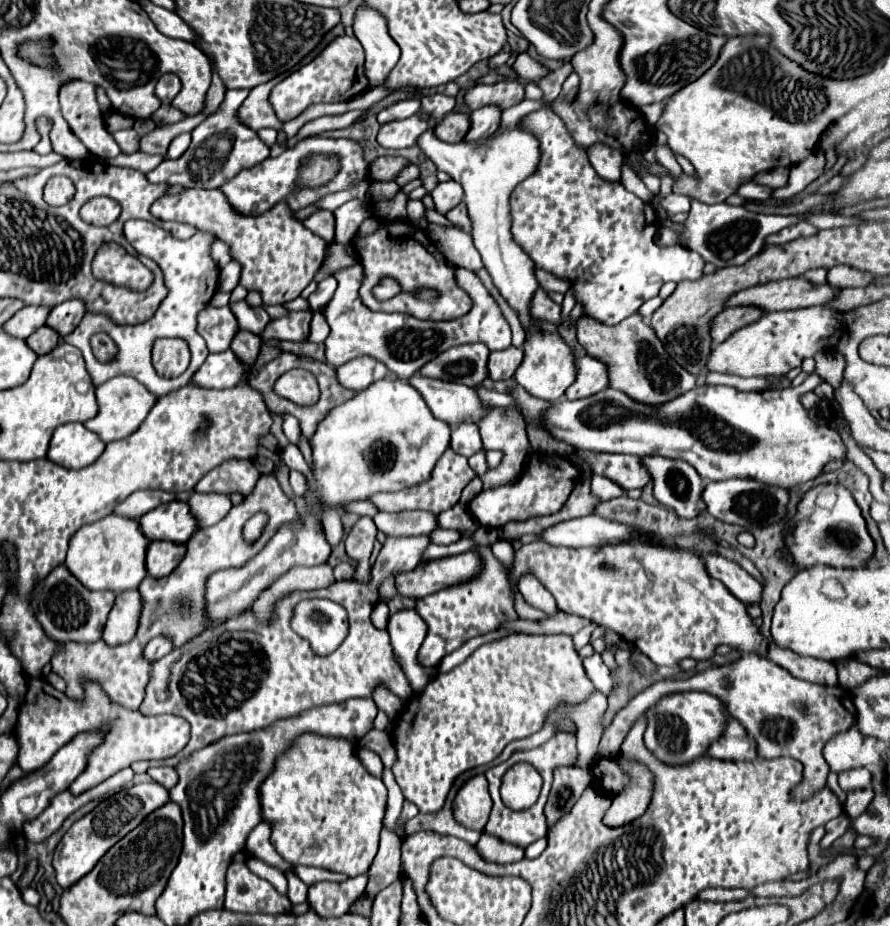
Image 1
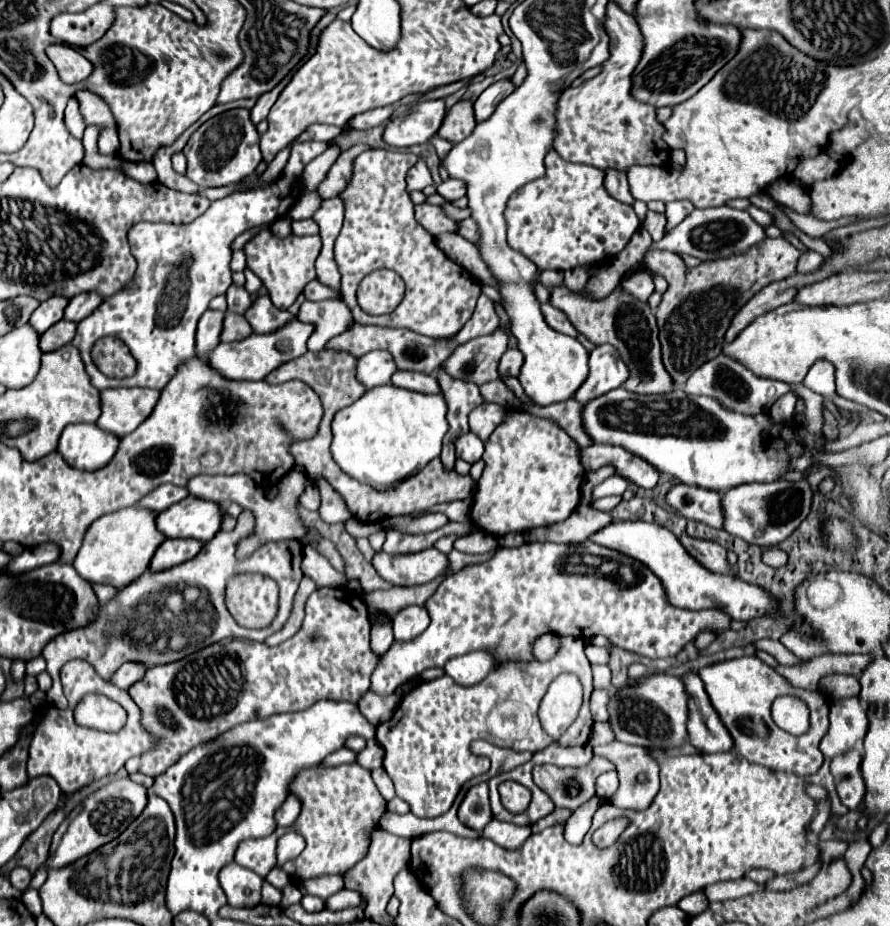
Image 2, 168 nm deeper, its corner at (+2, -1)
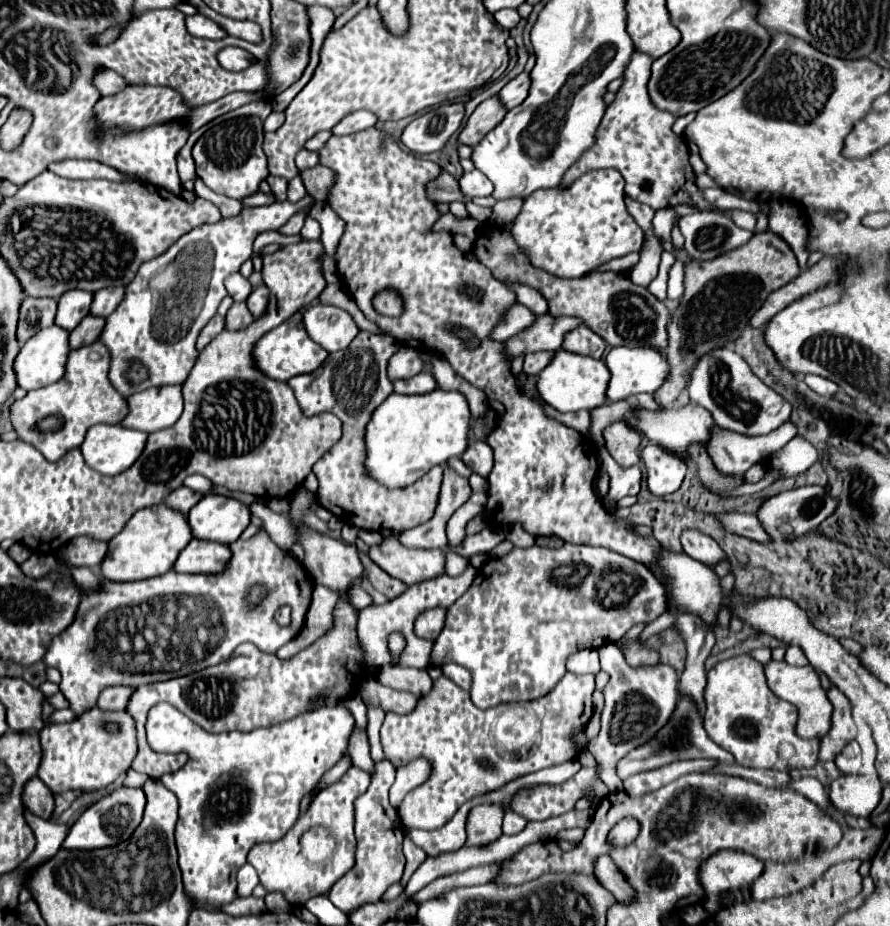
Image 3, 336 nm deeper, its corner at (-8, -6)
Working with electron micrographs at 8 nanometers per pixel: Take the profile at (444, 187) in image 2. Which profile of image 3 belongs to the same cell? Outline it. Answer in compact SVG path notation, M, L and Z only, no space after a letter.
M473 170L473 172L463 174L463 178L459 180L459 188L461 188L463 196L467 196L467 198L489 196L491 190L493 190L493 186L491 186L491 182L487 180L487 176L481 174L479 170Z

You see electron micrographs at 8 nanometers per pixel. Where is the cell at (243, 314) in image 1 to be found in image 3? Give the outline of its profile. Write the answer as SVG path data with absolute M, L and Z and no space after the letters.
M231 274L231 278L227 278L225 286L227 286L229 296L231 296L235 302L245 302L245 300L249 298L251 290L253 290L251 284L249 284L249 280L245 280L241 274Z

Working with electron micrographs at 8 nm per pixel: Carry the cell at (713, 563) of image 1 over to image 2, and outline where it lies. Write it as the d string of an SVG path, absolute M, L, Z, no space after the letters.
M681 535L679 541L705 569L709 569L713 573L735 575L735 571L727 563L727 551L719 543L695 539L695 537L689 537L689 535Z

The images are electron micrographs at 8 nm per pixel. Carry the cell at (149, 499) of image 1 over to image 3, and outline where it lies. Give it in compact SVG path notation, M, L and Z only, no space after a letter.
M181 486L179 490L173 490L167 498L165 498L165 504L173 510L179 510L181 514L187 514L193 504L197 504L201 500L201 494L199 492L193 492L191 488L187 486Z

